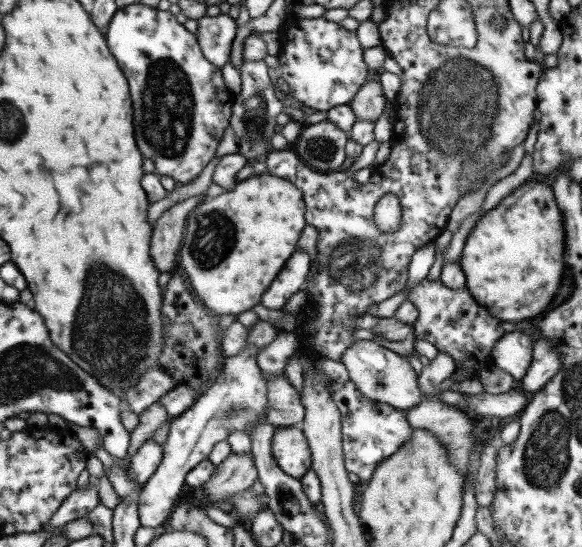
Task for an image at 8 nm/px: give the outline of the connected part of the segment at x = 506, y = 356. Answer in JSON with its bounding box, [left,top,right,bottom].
[490,332,533,383]

